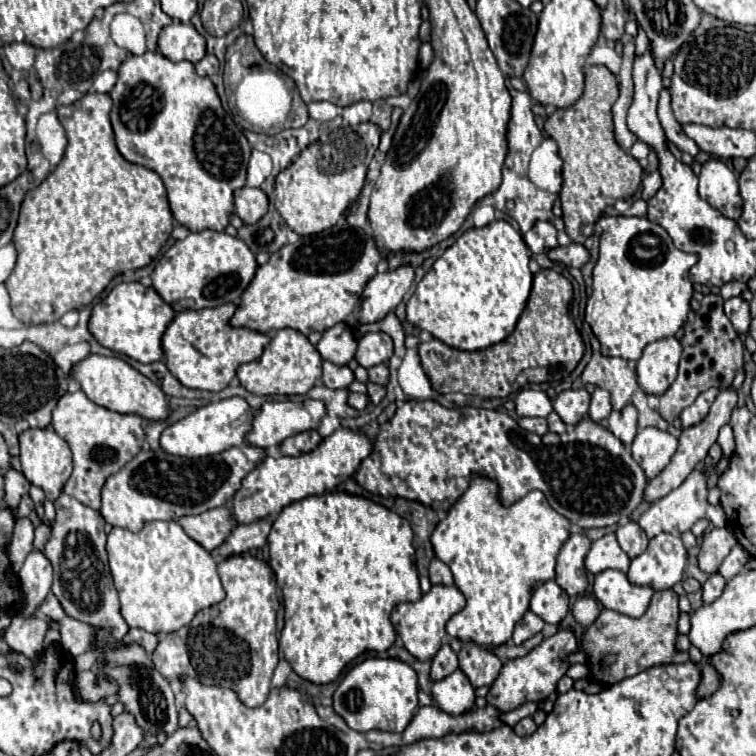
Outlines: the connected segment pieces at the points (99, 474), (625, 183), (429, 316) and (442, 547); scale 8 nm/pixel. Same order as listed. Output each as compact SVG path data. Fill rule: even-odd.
M81 390L67 392L59 398L53 410L53 430L69 444L73 452L73 474L67 480L63 492L75 496L79 502L99 510L101 506L101 486L113 472L121 470L143 446L145 432L141 428L143 420L133 414L117 414L103 406L91 402Z
M587 66L585 92L573 104L575 114L553 112L545 122L545 132L557 142L559 156L563 160L563 188L559 192L559 200L563 206L565 232L577 244L583 244L589 238L603 210L619 198L631 198L643 178L639 162L613 138L611 106L617 96L617 78L605 66Z
M505 220L465 230L417 284L415 294L407 300L407 320L459 350L483 350L505 340L531 292L529 258L531 252L521 232Z
M475 474L469 490L431 534L435 556L451 568L455 586L467 598L465 610L447 622L447 634L487 648L509 642L515 622L529 610L533 592L555 578L555 556L569 538L569 526L569 520L547 504L543 492L533 490L523 500L503 508L497 486Z

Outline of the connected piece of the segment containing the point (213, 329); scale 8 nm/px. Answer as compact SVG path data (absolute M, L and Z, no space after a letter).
M223 304L221 308L205 310L183 310L167 326L163 334L165 364L185 388L219 392L229 386L235 370L241 364L253 362L261 356L269 338L247 328L231 328L229 318L233 316L233 312L235 304Z

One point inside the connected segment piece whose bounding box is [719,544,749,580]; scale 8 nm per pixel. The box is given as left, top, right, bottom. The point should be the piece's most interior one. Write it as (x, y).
(735, 562)

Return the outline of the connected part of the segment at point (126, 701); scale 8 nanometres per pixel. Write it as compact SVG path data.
M97 628L95 630L95 642L91 650L101 648L103 654L97 658L97 678L115 682L119 686L119 702L125 706L125 712L131 714L139 728L143 728L145 734L157 736L161 730L171 736L179 728L179 712L175 708L175 696L165 676L153 666L151 656L145 652L141 644L129 642L121 644L111 628Z

